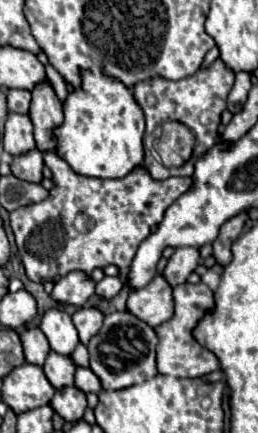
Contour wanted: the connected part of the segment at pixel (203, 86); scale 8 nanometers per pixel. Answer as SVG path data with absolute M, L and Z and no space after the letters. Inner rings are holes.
M216 60L210 68L206 70L198 70L194 76L182 78L182 80L164 80L164 78L150 78L144 82L138 82L132 88L132 94L138 102L138 106L142 108L144 116L146 116L146 158L144 158L144 166L150 172L150 176L154 180L166 180L170 176L192 176L194 172L194 164L200 156L204 156L218 140L218 126L220 126L220 114L226 108L226 96L230 92L234 84L234 72L230 72L228 68L222 68L222 60ZM166 120L178 120L178 122L186 122L186 126L194 132L196 136L196 148L194 148L194 156L180 168L166 168L162 164L158 164L156 158L152 158L152 146L150 146L150 138L154 134L154 130L166 122Z

